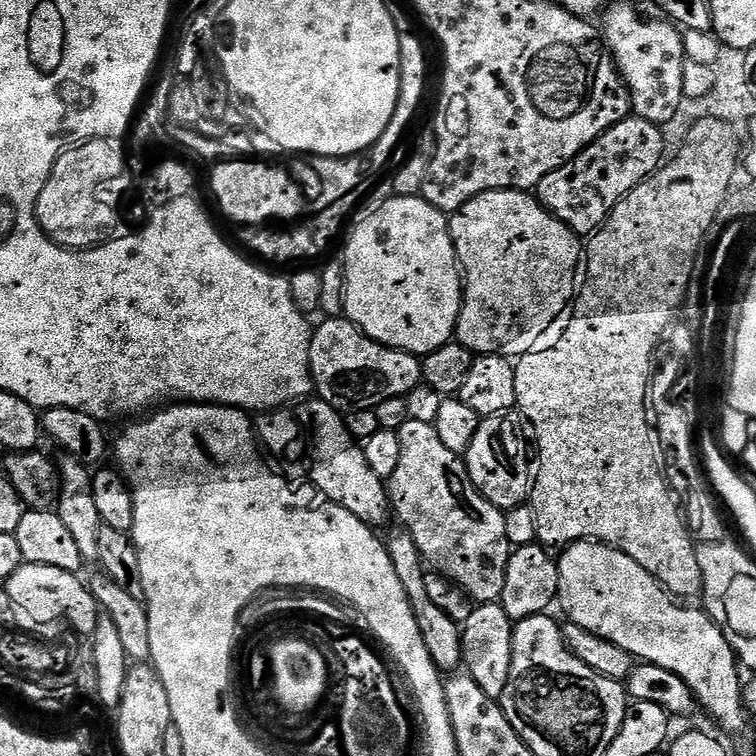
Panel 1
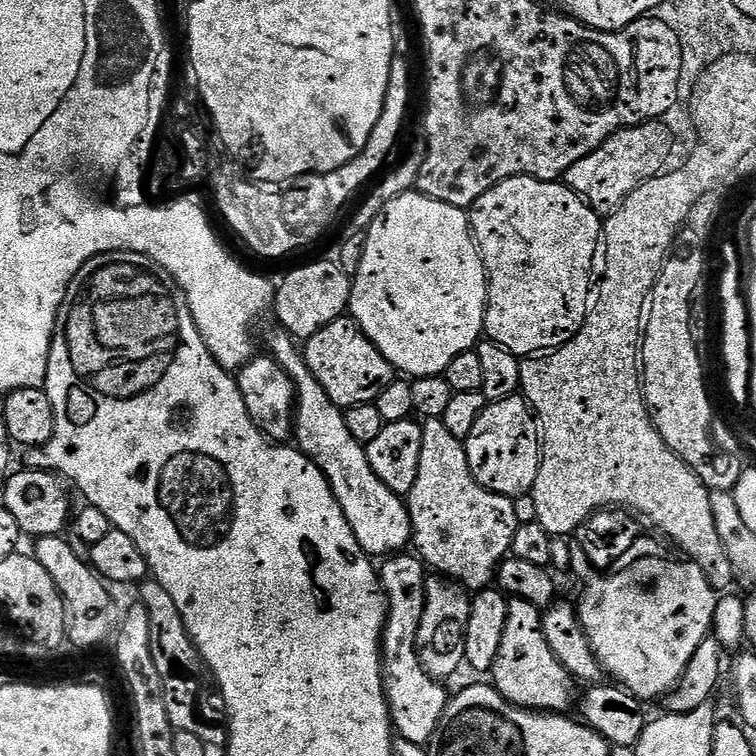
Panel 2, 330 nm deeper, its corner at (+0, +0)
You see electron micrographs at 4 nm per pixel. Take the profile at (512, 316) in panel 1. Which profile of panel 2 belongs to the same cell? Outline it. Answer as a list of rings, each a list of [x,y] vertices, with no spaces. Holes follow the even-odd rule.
[[[515,176],[509,180],[498,182],[478,202],[474,202],[470,209],[470,223],[472,225],[472,237],[480,248],[480,254],[484,257],[484,268],[488,271],[488,309],[484,315],[484,330],[487,339],[493,344],[502,346],[510,350],[521,358],[531,358],[537,354],[547,354],[562,344],[569,344],[580,332],[585,318],[588,316],[590,307],[590,292],[588,287],[593,287],[594,272],[592,276],[592,263],[597,263],[598,249],[602,244],[602,218],[585,202],[574,190],[570,190],[563,182],[553,182],[551,180],[535,180],[529,176]]]

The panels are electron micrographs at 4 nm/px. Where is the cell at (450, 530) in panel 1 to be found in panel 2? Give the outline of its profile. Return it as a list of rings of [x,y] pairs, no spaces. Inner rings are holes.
[[[424,420],[422,430],[422,459],[418,462],[418,478],[414,490],[406,497],[412,519],[414,548],[419,559],[429,569],[459,582],[465,589],[479,590],[493,583],[500,561],[509,555],[512,539],[518,527],[514,514],[514,499],[486,490],[474,478],[468,465],[464,441],[454,438],[442,420]]]

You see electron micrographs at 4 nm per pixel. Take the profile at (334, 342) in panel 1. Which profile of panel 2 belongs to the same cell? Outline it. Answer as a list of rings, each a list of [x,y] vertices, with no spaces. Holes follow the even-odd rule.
[[[347,315],[337,317],[306,340],[302,351],[310,366],[310,374],[322,382],[322,390],[330,394],[338,407],[345,409],[376,401],[378,394],[386,390],[394,379],[394,369],[383,354],[370,342],[367,334]]]

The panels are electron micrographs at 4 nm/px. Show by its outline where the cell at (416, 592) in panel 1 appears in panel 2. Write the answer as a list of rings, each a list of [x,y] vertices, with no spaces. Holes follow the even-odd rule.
[[[277,330],[269,338],[268,344],[272,347],[270,356],[292,379],[295,388],[295,443],[305,456],[314,461],[318,470],[324,472],[334,498],[338,498],[346,514],[346,522],[350,522],[350,530],[354,530],[354,538],[358,538],[362,550],[373,558],[388,558],[403,553],[407,549],[404,547],[407,544],[409,547],[414,540],[405,497],[394,494],[394,490],[390,490],[390,486],[386,486],[386,482],[374,474],[370,458],[366,458],[365,445],[354,442],[346,427],[344,409],[332,401],[330,394],[322,390],[322,382],[310,374],[310,366],[304,360],[301,345],[283,330]]]

